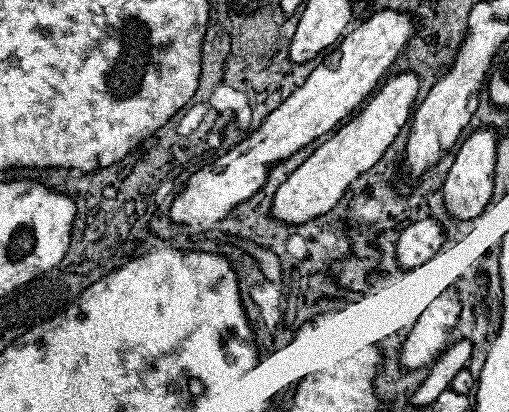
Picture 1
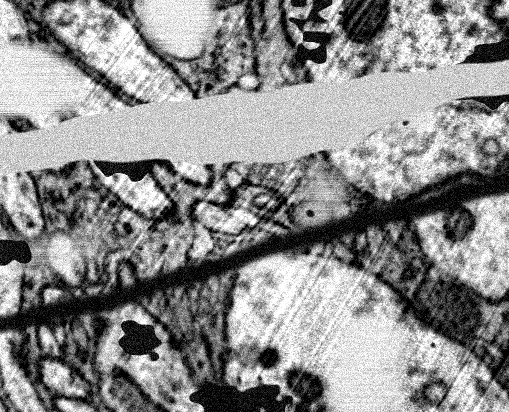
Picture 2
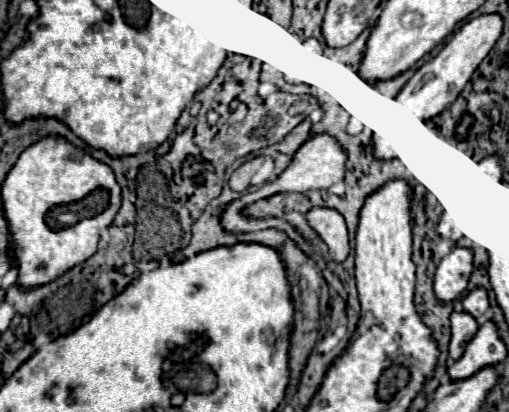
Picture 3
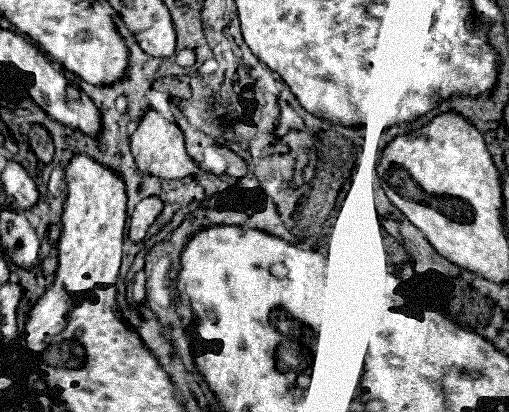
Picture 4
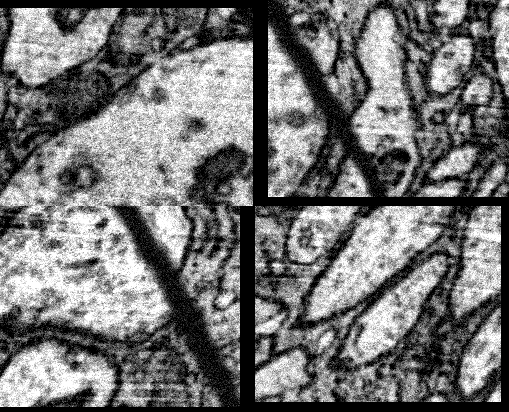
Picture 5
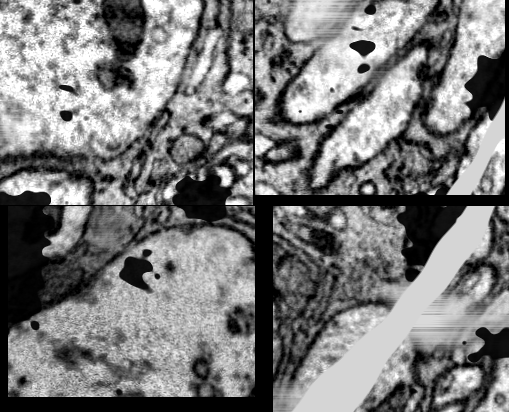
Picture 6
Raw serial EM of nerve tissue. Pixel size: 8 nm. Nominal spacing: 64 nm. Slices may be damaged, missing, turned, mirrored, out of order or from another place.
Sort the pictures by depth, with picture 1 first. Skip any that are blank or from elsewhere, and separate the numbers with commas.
1, 6, 2, 5, 3, 4

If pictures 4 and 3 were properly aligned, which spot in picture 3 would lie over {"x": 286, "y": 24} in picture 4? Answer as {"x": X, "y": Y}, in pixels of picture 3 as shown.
{"x": 173, "y": 50}

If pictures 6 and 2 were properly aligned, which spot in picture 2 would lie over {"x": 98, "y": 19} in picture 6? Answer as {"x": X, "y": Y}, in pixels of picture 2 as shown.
{"x": 392, "y": 25}

